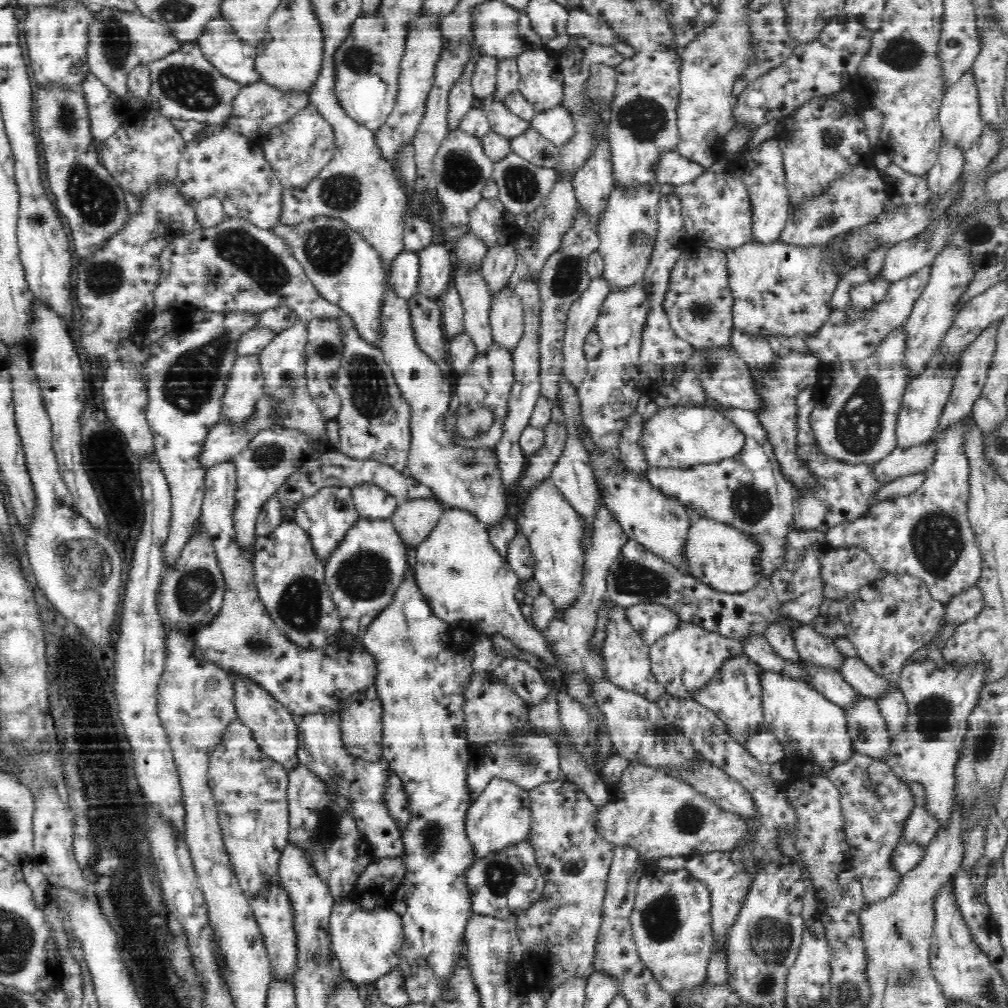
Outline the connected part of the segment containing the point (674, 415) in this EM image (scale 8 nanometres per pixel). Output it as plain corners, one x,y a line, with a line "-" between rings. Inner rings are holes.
660,408
660,414
644,426
642,438
651,466
674,466
684,468
692,464
719,462
741,454
746,446
745,434
742,434
731,422
725,420
719,412
709,408

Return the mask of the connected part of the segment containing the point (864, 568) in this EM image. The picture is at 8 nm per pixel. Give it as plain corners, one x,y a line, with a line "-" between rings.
856,547
832,549
821,563
827,598
834,600
866,588
880,575
877,564

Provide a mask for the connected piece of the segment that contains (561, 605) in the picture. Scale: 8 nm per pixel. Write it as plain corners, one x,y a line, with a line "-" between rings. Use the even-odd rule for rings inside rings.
550,479
532,492
517,522
528,537
534,557
534,578
540,584
543,596
552,604
555,618
566,618
566,612
578,605
585,594
586,537
589,536
591,524
575,506
567,502

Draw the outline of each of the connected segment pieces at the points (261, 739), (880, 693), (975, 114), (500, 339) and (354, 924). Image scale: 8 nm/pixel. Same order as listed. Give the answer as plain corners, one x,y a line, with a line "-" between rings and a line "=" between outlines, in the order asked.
232,669
229,675
232,681
237,717
251,728
255,740
265,756
279,764
289,777
300,766
298,760
299,729
294,723
293,714
260,683
256,682
256,679
252,679
252,677
236,671
236,669
=
847,657
846,666
840,674
862,695
875,702
880,698
888,698
890,694
894,694
894,690
898,692
900,689
896,681
890,681
888,677
876,673
858,657
=
972,71
966,72
951,86
942,105
939,117
942,134
968,150
984,126
=
508,285
496,291
489,306
489,329
496,343
514,349
524,334
522,297
=
352,903
335,904
330,918
333,952
348,981
354,985
376,982
397,969
404,945
401,917
393,910
361,912

